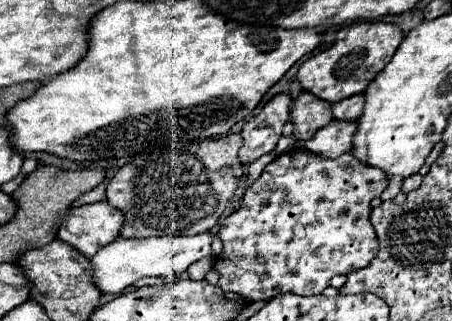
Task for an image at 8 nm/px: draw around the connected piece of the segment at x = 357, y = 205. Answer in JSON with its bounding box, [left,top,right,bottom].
[213,148,387,302]

